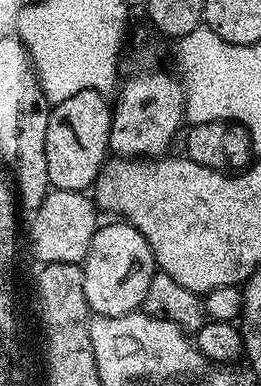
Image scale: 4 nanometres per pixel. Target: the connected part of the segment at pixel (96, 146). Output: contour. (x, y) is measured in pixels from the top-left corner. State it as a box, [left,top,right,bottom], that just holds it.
[46,88,113,193]

